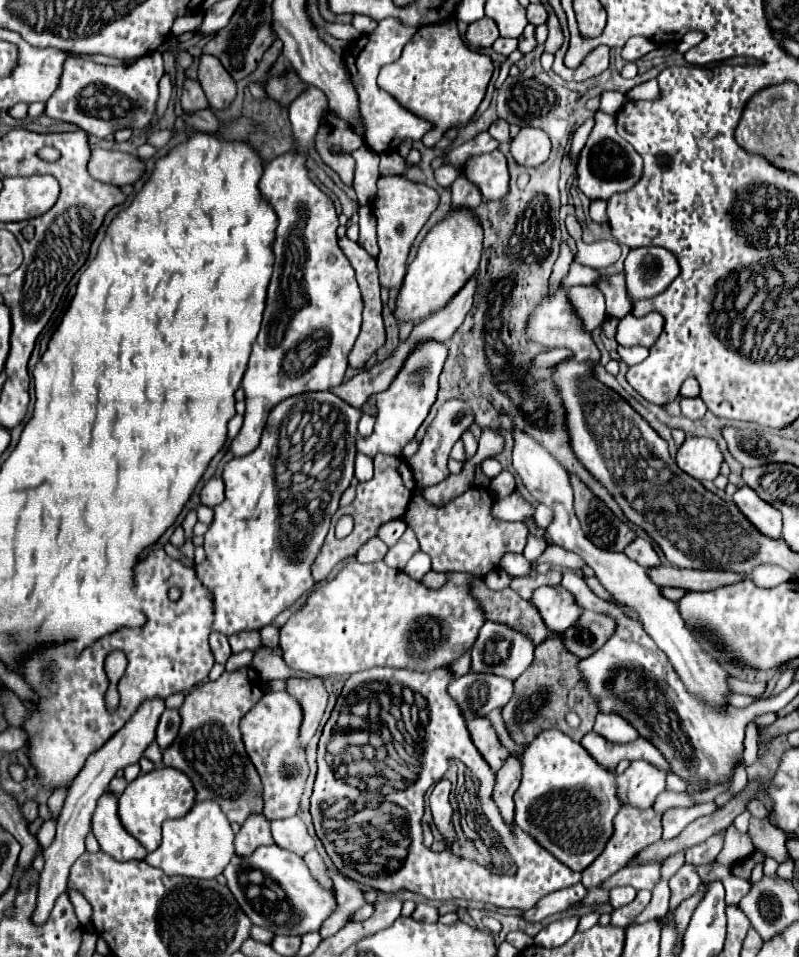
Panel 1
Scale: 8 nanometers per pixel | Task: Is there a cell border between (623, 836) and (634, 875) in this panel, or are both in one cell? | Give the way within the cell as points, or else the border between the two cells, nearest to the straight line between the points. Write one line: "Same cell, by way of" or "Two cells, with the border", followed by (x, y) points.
Two cells, with the border (609, 891), (599, 889), (599, 885), (606, 878), (613, 876), (618, 870), (629, 865)

